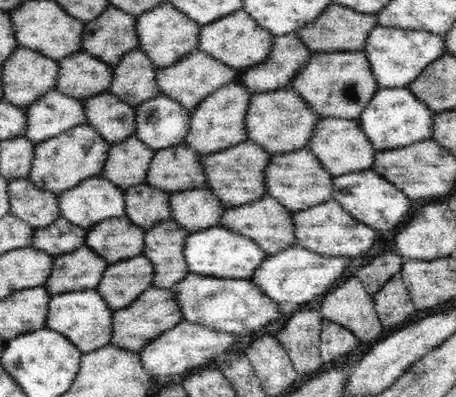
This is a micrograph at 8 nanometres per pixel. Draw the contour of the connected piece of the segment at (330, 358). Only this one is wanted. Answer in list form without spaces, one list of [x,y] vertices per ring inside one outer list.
[[[324,318],[321,320],[321,342],[319,350],[324,366],[342,363],[346,355],[360,344],[354,332],[348,328]]]

